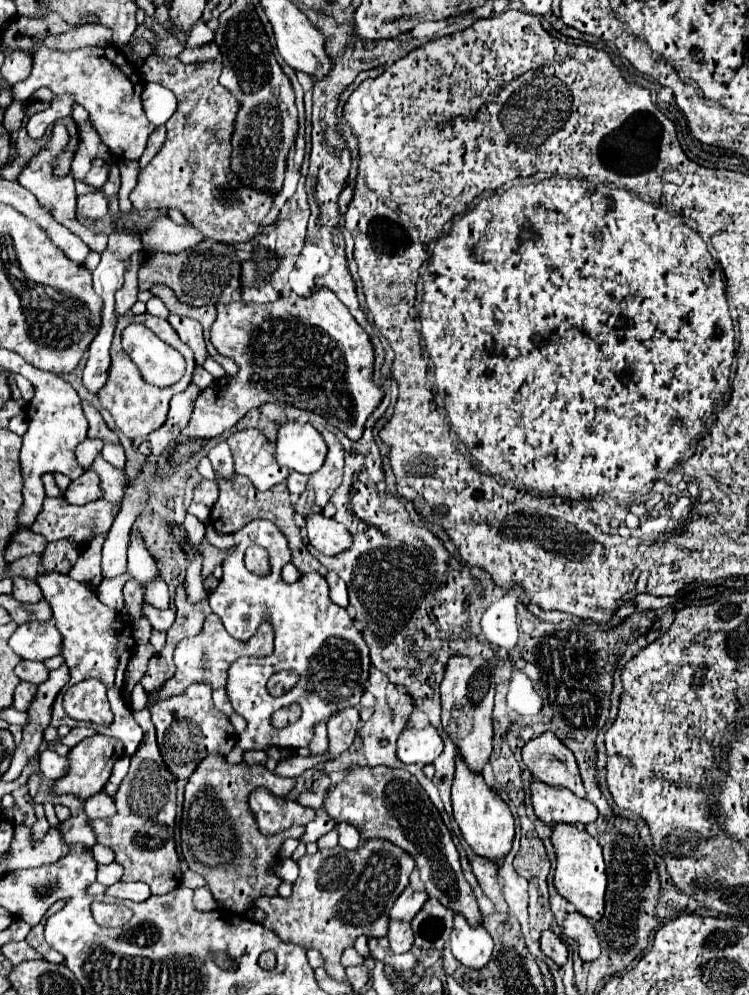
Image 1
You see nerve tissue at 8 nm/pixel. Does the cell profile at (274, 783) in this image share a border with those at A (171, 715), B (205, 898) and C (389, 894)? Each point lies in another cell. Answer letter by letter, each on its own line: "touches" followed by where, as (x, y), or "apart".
A: touches (203, 760)
B: touches (211, 893)
C: touches (261, 896)

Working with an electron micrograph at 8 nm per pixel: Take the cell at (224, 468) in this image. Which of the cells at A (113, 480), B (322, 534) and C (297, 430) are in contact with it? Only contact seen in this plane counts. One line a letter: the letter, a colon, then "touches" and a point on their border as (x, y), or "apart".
A: apart
B: apart
C: apart

